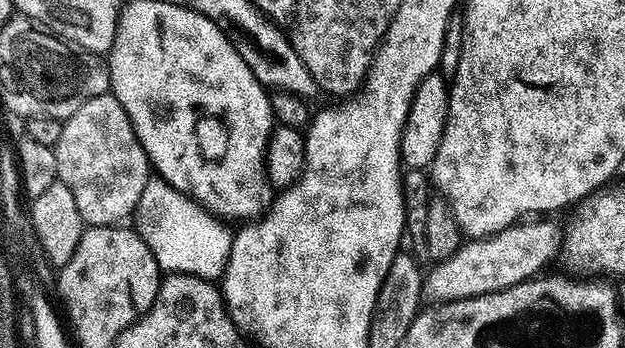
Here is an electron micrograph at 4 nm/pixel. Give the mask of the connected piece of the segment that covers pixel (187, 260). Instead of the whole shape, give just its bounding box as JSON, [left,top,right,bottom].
[139,180,234,279]

